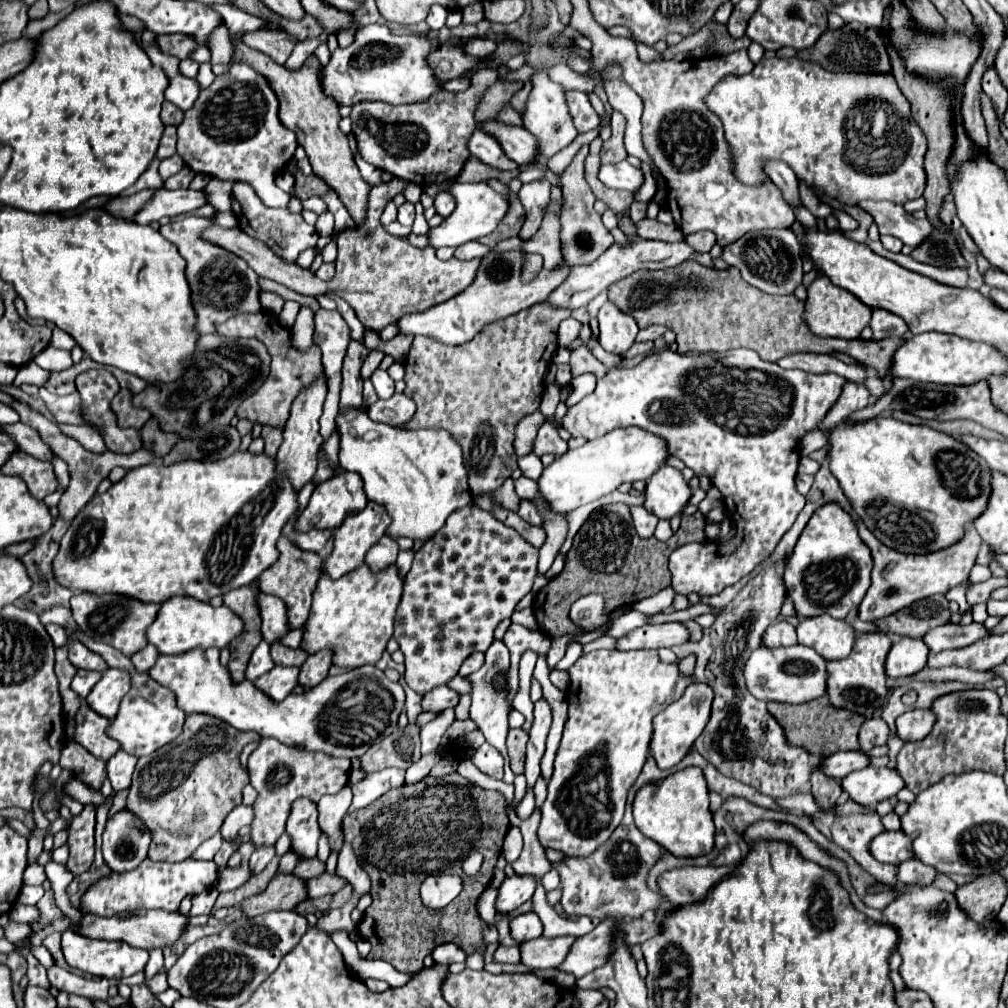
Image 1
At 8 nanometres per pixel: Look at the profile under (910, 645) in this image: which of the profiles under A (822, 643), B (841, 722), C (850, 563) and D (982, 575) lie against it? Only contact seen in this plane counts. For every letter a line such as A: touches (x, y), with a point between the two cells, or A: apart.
A: apart
B: apart
C: apart
D: apart

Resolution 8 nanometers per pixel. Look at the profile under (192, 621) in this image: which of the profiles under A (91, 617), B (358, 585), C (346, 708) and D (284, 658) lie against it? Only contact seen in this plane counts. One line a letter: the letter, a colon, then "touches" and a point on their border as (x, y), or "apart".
A: touches (151, 623)
B: apart
C: touches (191, 650)
D: apart

